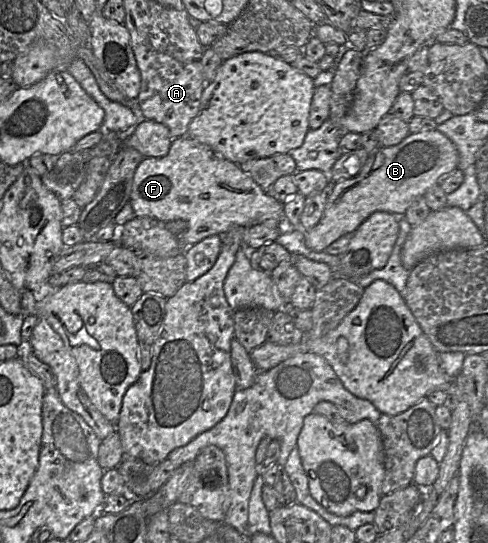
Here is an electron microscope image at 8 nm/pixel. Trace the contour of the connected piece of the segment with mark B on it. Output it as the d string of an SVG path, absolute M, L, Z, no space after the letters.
M437 130L410 133L397 145L378 147L369 153L358 175L332 183L320 222L304 232L306 246L322 252L343 235L355 232L376 211L403 216L418 197L458 169L458 161L459 154L453 142Z

